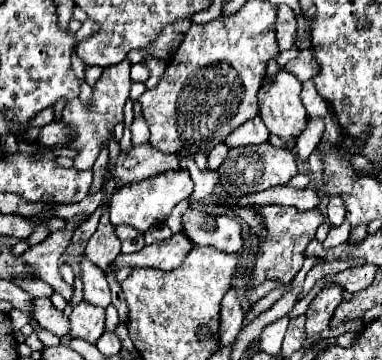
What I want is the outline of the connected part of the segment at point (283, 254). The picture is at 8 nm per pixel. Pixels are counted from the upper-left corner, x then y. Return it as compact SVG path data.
M269 204L269 206L261 206L255 208L255 212L263 218L263 226L265 226L265 238L259 238L257 246L257 260L251 268L251 280L249 286L259 286L265 280L279 280L281 284L291 282L291 278L301 270L303 260L305 260L305 250L309 246L309 242L315 238L317 228L325 222L323 214L319 210L307 210L307 212L299 212L293 210L291 206L279 206L279 204Z

